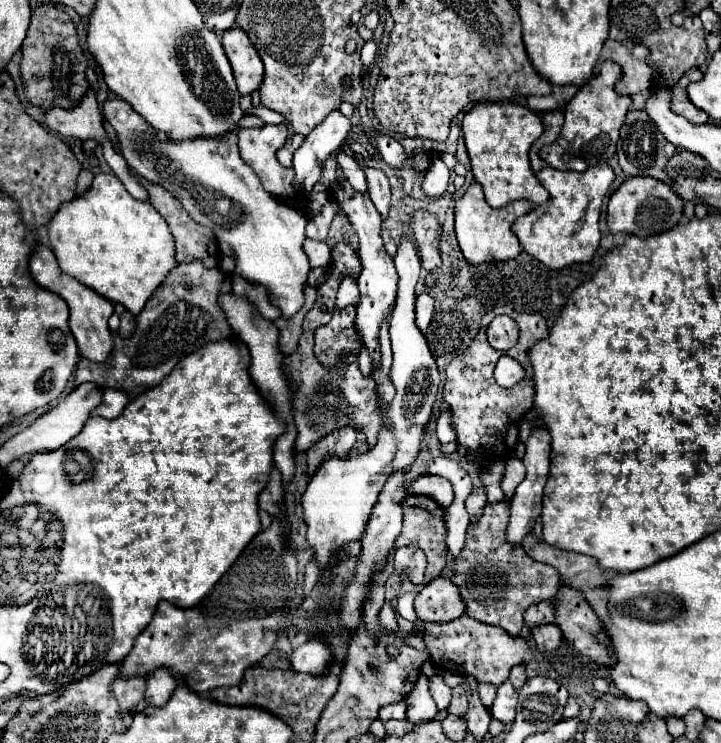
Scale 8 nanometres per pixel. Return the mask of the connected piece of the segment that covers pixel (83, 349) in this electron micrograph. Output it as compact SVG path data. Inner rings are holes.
M37 244L33 248L33 254L29 258L29 270L31 270L33 280L41 288L47 288L47 290L59 294L69 304L69 312L71 312L69 328L71 328L71 332L73 332L73 336L77 340L79 354L83 358L89 358L89 360L95 360L95 362L105 362L111 348L113 348L111 332L109 332L109 326L107 326L107 320L113 314L113 302L109 302L107 298L101 298L101 294L97 294L95 290L89 290L89 286L83 286L81 282L77 282L75 278L65 274L59 268L53 252L45 244Z

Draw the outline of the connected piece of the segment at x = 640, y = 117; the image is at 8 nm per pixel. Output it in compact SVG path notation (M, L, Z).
M637 108L629 110L627 120L621 128L619 142L617 142L619 164L627 172L627 176L651 176L661 182L673 184L673 180L667 174L667 164L677 152L679 152L677 146L673 146L669 140L665 140L665 136L657 130L657 126L653 126L653 120L649 118L649 114L645 110L637 110Z

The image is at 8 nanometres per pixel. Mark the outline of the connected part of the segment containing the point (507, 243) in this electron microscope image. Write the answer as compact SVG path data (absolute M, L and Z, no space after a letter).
M471 182L467 192L455 204L455 236L457 236L457 242L461 246L465 260L469 264L481 264L481 262L517 258L521 252L521 244L519 244L517 236L513 234L511 226L519 216L523 216L527 212L531 212L531 204L525 200L511 202L503 208L491 208L485 202L481 184Z

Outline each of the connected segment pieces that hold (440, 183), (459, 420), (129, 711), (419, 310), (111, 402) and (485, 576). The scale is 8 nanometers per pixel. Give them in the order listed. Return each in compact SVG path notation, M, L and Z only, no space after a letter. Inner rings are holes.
M441 158L433 160L429 170L426 171L422 180L422 190L431 197L439 197L447 190L449 184L449 168L443 164Z
M495 306L491 312L487 312L483 316L481 330L475 336L475 340L471 342L471 346L447 366L447 380L445 380L445 386L443 386L443 396L445 396L445 400L449 404L449 410L451 410L451 420L453 420L455 432L457 432L457 442L467 448L467 460L477 470L483 468L483 466L489 466L495 460L503 460L503 458L511 456L511 452L515 448L515 442L519 440L519 436L517 436L519 424L521 424L523 416L531 410L533 394L535 394L533 392L533 380L531 380L533 370L531 370L529 360L527 360L527 350L537 340L545 338L547 334L549 334L549 330L547 330L547 322L545 322L543 316L539 316L539 314L519 314L519 312L511 310L509 306ZM497 314L509 314L519 326L519 340L507 352L495 350L489 344L487 334L485 334L489 322ZM501 356L515 358L525 370L525 378L511 388L497 386L497 382L493 378L493 368L495 368L495 364Z
M133 676L133 678L115 678L111 684L111 692L115 694L119 706L121 706L121 718L125 726L131 726L133 710L141 712L145 704L145 678Z
M425 290L417 296L417 302L415 302L415 322L417 322L417 328L421 332L425 332L431 324L431 316L433 316L433 296Z
M105 388L103 390L103 400L101 404L93 410L93 416L103 416L103 418L117 418L125 404L127 404L127 394L121 392L121 390L115 390L115 388Z
M497 502L483 508L483 516L475 528L469 528L467 542L461 558L455 560L455 576L451 578L461 588L461 596L467 606L467 616L495 624L507 630L511 636L519 636L523 628L523 614L533 602L555 598L561 588L561 578L553 566L535 562L523 548L513 548L505 540L509 524L509 504Z

